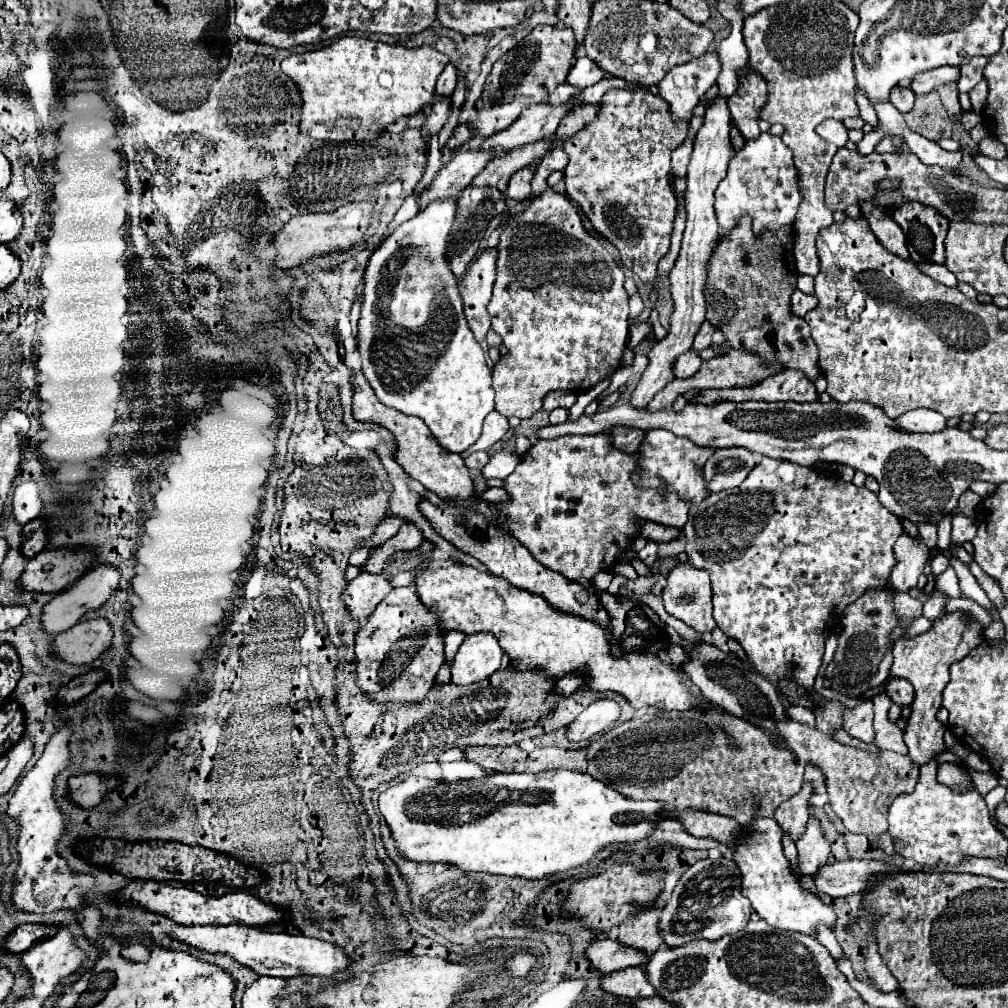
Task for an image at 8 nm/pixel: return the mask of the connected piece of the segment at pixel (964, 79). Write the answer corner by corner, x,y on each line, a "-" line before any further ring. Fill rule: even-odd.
973,57
969,63
961,65
961,77
957,81
961,93
969,93
983,79
985,65
987,65
987,57

